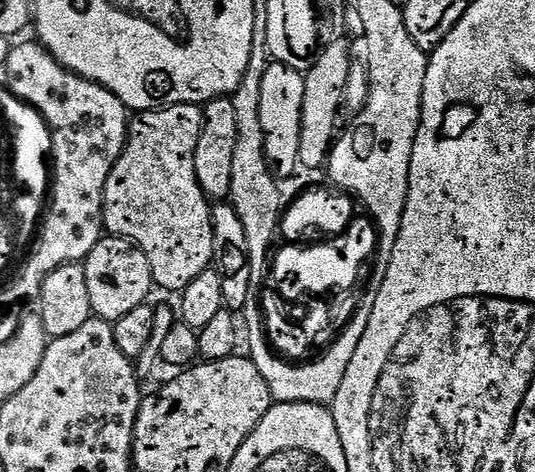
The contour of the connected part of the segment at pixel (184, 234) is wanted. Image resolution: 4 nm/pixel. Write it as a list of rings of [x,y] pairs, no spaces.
[[[200,105],[192,106],[167,106],[164,110],[146,110],[138,113],[132,119],[129,128],[129,139],[125,141],[125,151],[119,156],[115,168],[105,185],[105,208],[103,211],[103,226],[110,235],[119,238],[128,238],[134,246],[138,246],[147,256],[147,264],[151,264],[153,281],[158,287],[165,290],[180,292],[187,288],[195,276],[199,276],[204,270],[210,269],[213,257],[213,211],[210,199],[205,197],[203,188],[199,188],[199,180],[195,176],[195,144],[199,144],[199,132],[201,131],[201,116],[203,110]]]

